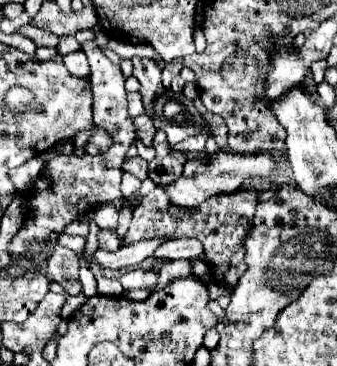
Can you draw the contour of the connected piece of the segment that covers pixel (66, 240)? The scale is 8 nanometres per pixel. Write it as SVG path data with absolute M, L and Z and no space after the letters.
M64 233L59 236L58 243L73 250L78 255L83 255L86 244L86 238L82 236L69 236Z

